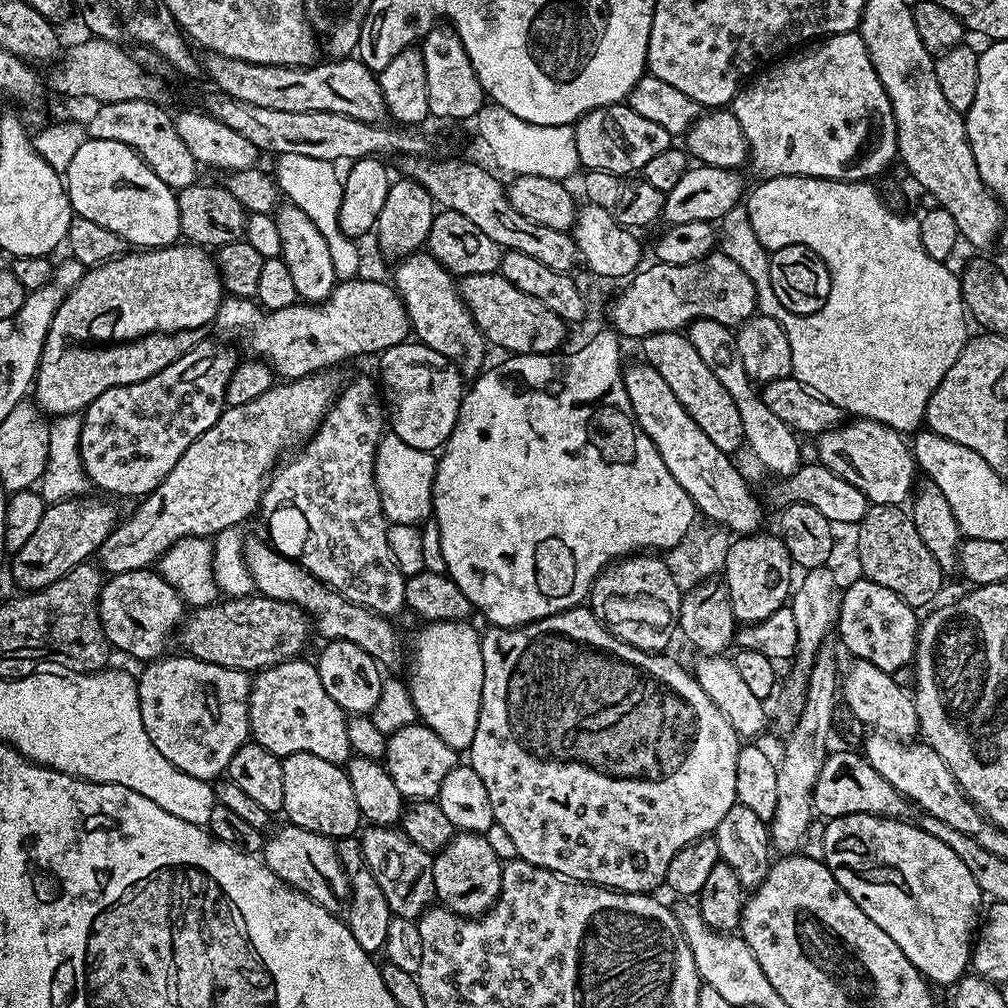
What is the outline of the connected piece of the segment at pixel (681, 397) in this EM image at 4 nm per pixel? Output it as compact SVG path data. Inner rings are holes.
M683 331L659 332L643 337L642 344L644 344L643 359L654 370L658 370L658 374L662 374L670 390L674 390L674 398L682 402L682 406L690 414L690 418L698 422L706 438L710 438L710 442L714 442L718 450L736 454L736 451L745 443L741 415L738 414L729 391L718 382L710 367L702 362L701 355L691 345L687 335Z

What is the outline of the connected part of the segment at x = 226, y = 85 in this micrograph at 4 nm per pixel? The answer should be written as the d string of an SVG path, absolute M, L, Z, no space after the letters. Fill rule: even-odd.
M208 52L205 57L202 68L216 83L213 85L230 98L250 102L250 106L295 112L329 112L367 124L379 124L389 119L377 73L369 70L358 58L332 58L327 61L329 64L317 62L306 68L283 68L242 62L217 52Z

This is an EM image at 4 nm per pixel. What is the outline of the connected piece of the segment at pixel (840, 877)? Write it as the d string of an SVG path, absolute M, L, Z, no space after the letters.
M850 814L828 820L824 828L822 859L834 874L838 886L842 886L842 890L846 890L846 894L850 894L850 898L854 898L854 902L858 902L858 906L866 914L866 918L870 918L870 922L878 922L878 926L882 926L882 930L886 930L886 934L890 934L890 938L894 938L894 942L898 942L898 950L902 950L902 954L906 954L906 958L920 971L925 980L933 985L948 984L948 986L952 986L970 968L974 929L977 927L978 913L982 908L982 903L980 904L982 893L978 882L974 882L974 874L970 874L970 870L966 870L966 862L962 862L962 858L958 858L958 854L954 854L954 850L950 850L950 846L938 842L938 838L926 834L923 828L915 823L912 823L913 825L904 823L908 822L903 819L890 820L883 816L871 816L870 814Z

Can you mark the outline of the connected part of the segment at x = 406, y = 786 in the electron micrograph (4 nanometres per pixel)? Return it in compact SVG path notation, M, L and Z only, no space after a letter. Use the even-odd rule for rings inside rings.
M415 722L388 736L384 765L394 780L394 786L398 787L398 792L405 799L431 800L439 795L446 774L459 763L457 756L457 749L443 742L431 727L423 722Z

